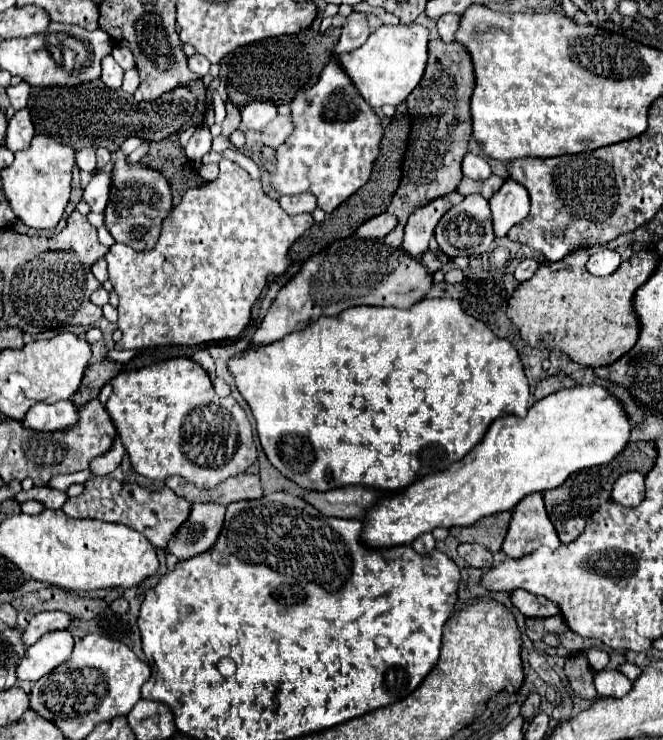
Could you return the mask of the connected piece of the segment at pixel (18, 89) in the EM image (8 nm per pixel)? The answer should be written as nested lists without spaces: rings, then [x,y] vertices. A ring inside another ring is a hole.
[[[23,81],[19,85],[15,85],[15,87],[11,87],[11,85],[7,87],[7,97],[9,97],[13,109],[23,109],[27,105],[29,91],[31,91],[31,87],[27,83],[23,83]]]

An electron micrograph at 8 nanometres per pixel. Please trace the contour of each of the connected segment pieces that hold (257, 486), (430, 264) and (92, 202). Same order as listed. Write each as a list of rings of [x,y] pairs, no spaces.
[[[243,473],[239,477],[229,477],[221,481],[213,489],[197,489],[193,483],[187,483],[181,477],[169,477],[165,481],[169,489],[173,489],[179,497],[187,499],[189,503],[221,503],[229,505],[235,501],[245,501],[245,499],[259,499],[263,495],[263,485],[259,475],[253,473]]]
[[[427,249],[427,251],[425,251],[425,255],[421,255],[421,261],[423,261],[423,265],[425,265],[427,269],[431,269],[431,271],[435,273],[435,271],[439,271],[443,265],[447,265],[451,259],[449,259],[443,251],[433,253],[431,249]]]
[[[95,173],[89,185],[83,191],[83,201],[91,207],[95,213],[103,213],[107,199],[109,199],[109,183],[111,175],[109,173]]]

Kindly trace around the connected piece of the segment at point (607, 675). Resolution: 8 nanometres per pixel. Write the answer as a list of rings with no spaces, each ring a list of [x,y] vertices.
[[[599,671],[593,677],[599,697],[623,697],[631,691],[633,683],[619,671]]]

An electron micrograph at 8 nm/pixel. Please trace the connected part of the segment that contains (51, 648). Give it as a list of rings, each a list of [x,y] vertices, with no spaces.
[[[69,631],[47,633],[45,637],[41,637],[35,645],[31,645],[25,651],[25,657],[17,665],[17,679],[21,679],[21,681],[39,681],[43,675],[49,675],[57,665],[65,663],[71,655],[71,649],[73,649],[73,637],[71,637]]]

